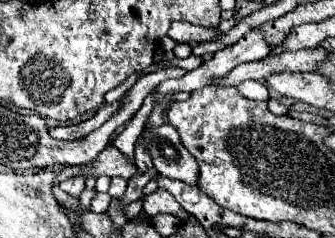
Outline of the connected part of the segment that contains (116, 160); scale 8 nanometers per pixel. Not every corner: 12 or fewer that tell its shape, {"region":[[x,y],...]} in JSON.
{"region":[[110,143],[92,163],[62,167],[56,185],[72,177],[132,179],[136,163]]}

